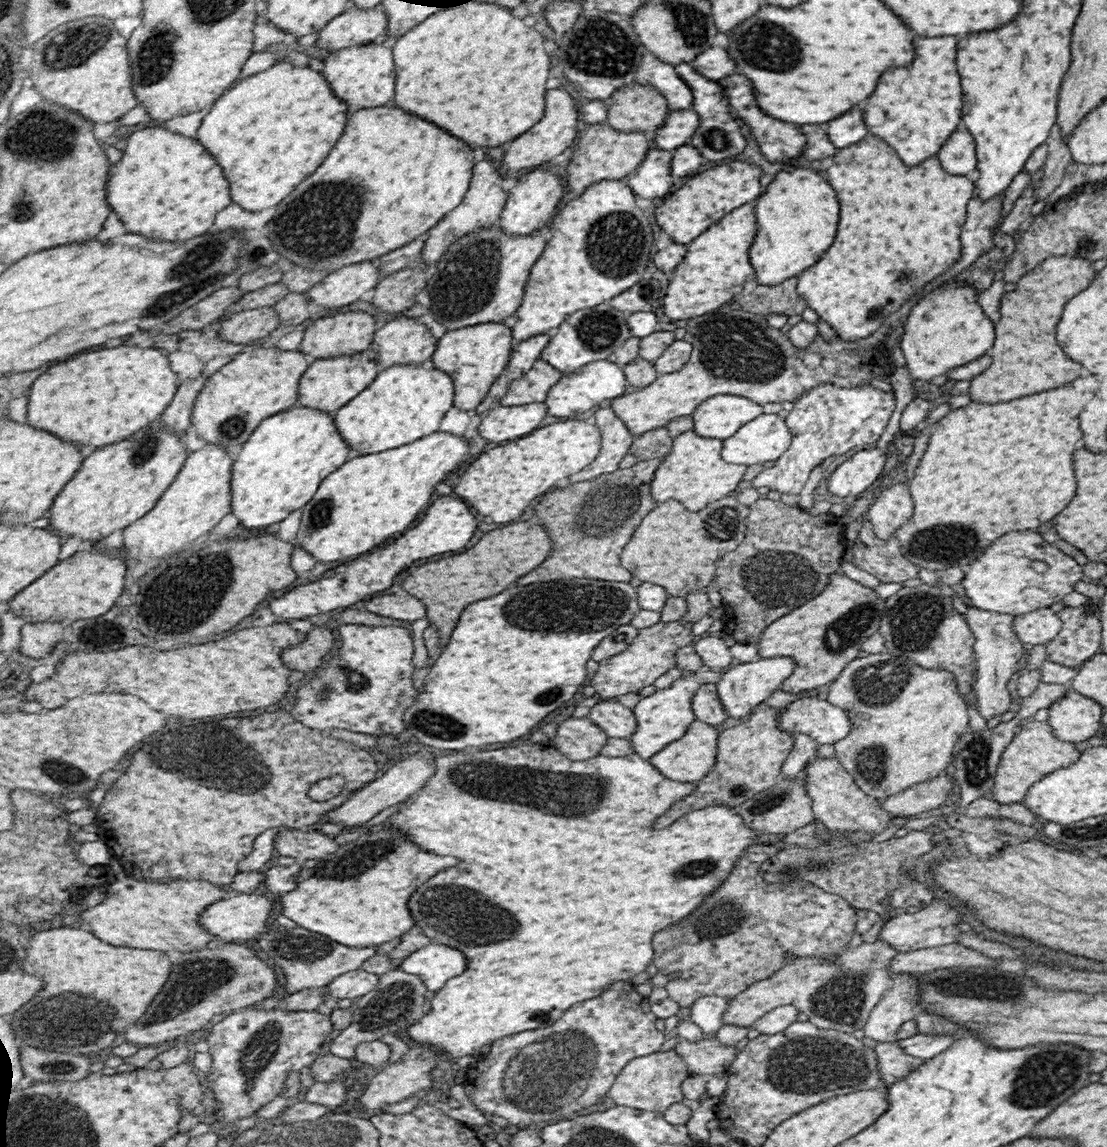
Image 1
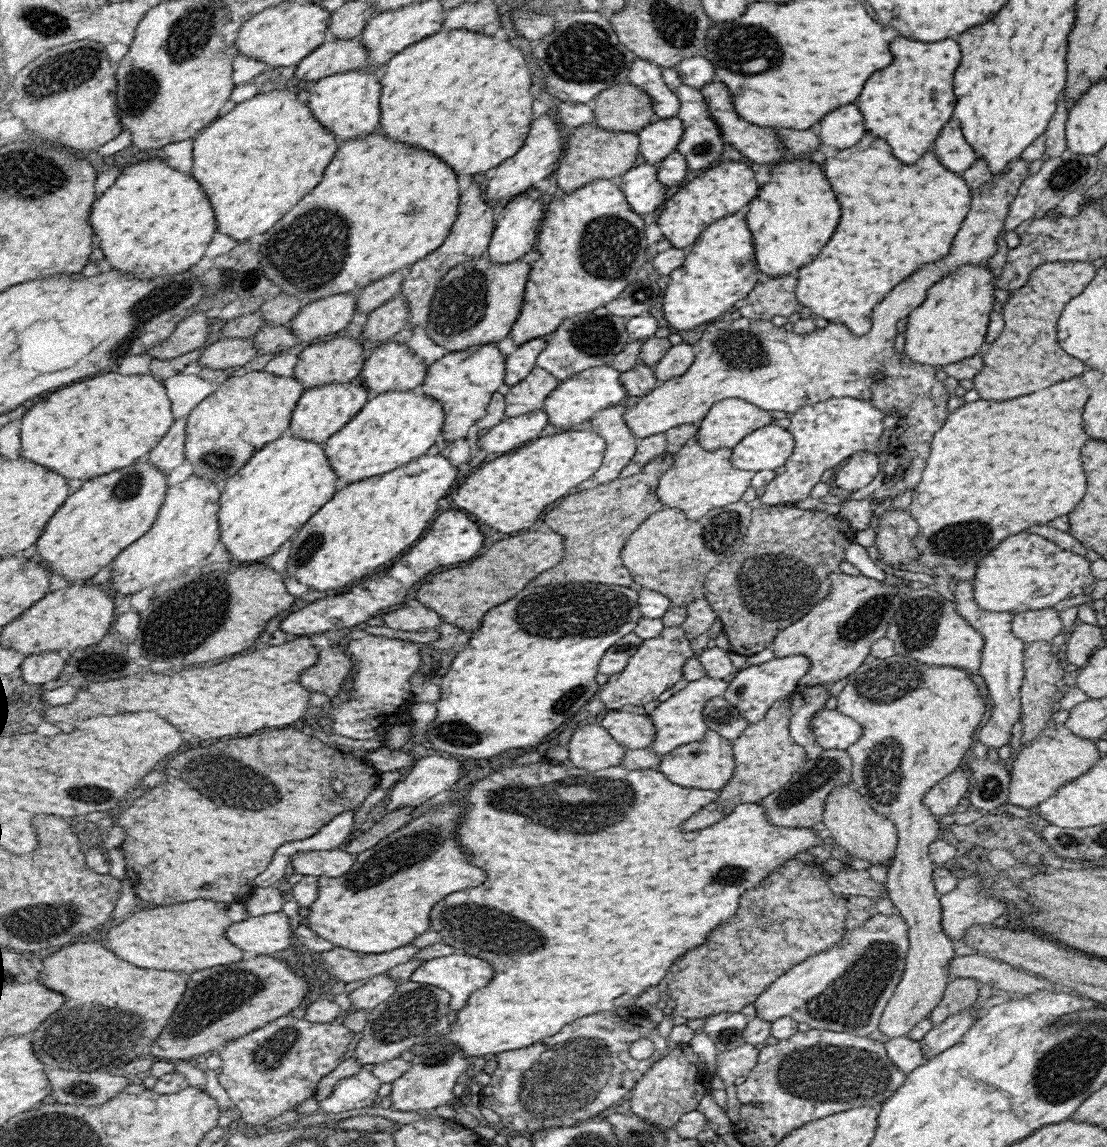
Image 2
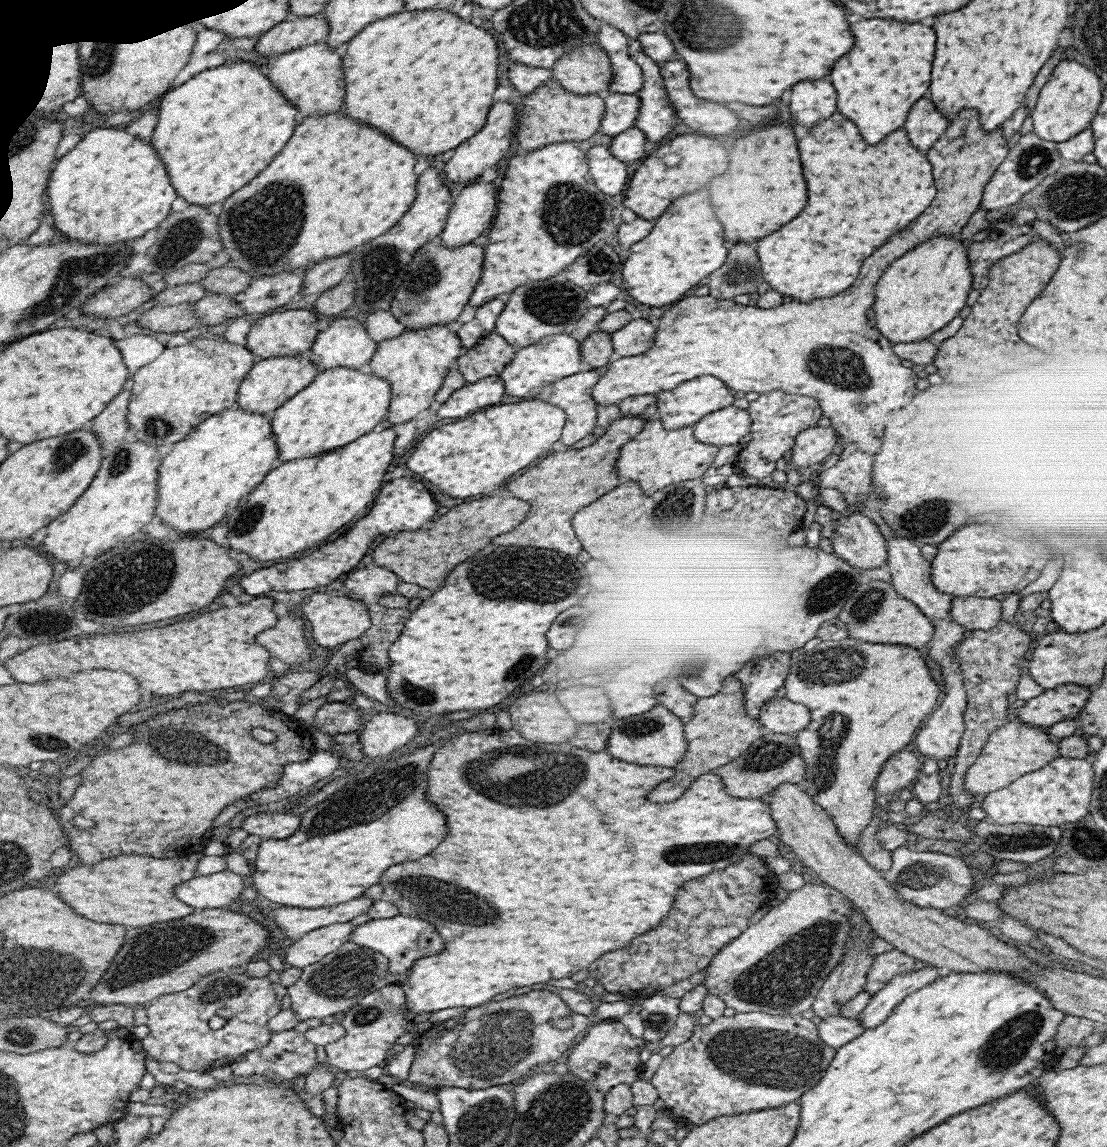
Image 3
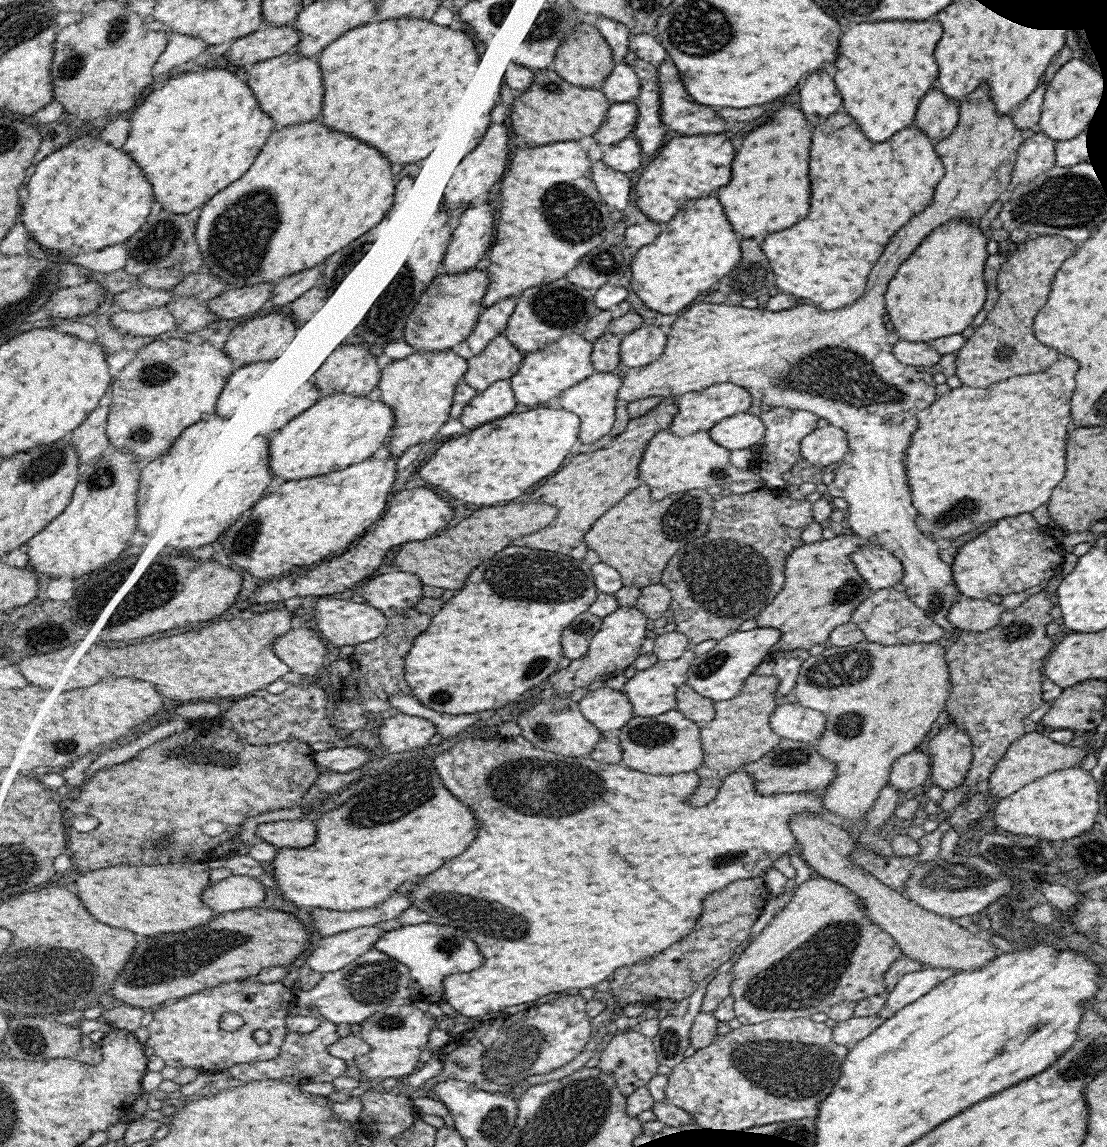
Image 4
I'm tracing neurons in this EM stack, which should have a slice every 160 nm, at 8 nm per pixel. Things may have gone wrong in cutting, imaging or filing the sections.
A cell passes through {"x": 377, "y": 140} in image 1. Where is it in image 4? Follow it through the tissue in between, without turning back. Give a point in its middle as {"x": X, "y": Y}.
{"x": 315, "y": 191}

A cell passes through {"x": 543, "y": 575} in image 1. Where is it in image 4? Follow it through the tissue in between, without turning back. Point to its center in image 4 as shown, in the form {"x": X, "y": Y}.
{"x": 596, "y": 480}

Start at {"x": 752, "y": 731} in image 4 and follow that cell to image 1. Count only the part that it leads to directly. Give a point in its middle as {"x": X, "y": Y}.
{"x": 751, "y": 756}

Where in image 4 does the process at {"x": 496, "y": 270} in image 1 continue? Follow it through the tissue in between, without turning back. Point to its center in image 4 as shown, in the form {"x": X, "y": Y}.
{"x": 450, "y": 310}

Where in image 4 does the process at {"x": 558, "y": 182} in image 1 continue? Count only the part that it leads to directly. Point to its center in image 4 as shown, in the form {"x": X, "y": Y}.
{"x": 474, "y": 237}

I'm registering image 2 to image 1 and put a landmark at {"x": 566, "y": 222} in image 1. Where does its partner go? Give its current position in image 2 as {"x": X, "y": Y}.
{"x": 565, "y": 232}

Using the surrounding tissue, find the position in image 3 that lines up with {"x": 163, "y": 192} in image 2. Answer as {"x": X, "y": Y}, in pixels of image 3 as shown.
{"x": 133, "y": 143}

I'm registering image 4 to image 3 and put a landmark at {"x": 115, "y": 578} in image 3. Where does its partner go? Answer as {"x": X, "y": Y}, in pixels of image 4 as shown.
{"x": 113, "y": 577}

